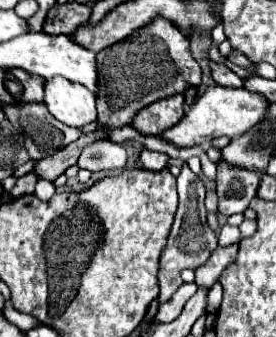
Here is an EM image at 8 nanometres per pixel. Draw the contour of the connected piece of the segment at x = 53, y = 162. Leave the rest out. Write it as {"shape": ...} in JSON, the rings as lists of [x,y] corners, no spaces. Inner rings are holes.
{"shape":[[[95,131],[95,133],[85,133],[81,135],[75,143],[69,143],[65,149],[53,153],[51,157],[45,157],[45,159],[39,159],[35,161],[35,167],[33,167],[33,173],[39,177],[39,179],[47,179],[47,181],[55,181],[61,173],[65,173],[67,167],[75,165],[77,163],[77,157],[81,153],[81,149],[89,143],[93,143],[93,139],[97,137],[107,137],[105,131]]]}

